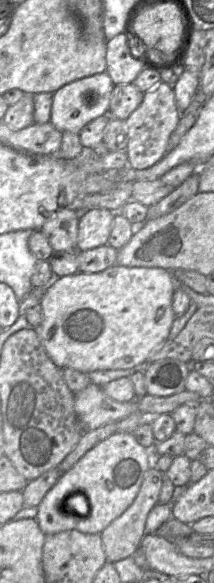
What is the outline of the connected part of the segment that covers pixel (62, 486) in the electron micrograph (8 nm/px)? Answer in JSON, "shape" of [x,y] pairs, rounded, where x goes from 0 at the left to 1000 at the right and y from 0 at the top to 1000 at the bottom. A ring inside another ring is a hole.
{"shape":[[[542,739],[435,768],[411,772],[318,808],[294,810],[257,832],[215,846],[182,864],[173,895],[210,918],[318,909],[355,909],[393,916],[472,916],[523,894],[551,889],[626,859],[682,808],[715,799],[706,772],[645,760],[617,743]],[[336,849],[393,851],[416,864],[407,883],[374,885],[350,877],[360,861],[322,859]]]}

